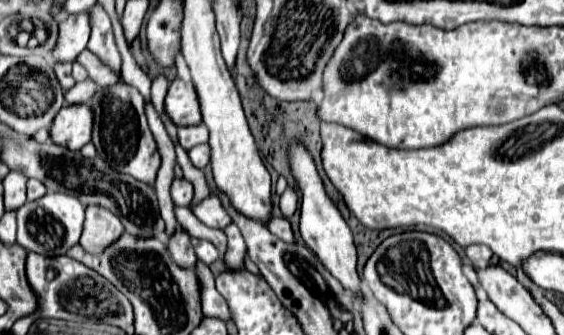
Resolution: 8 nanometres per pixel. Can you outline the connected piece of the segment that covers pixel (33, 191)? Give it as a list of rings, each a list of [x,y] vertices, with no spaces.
[[[28,180],[28,200],[38,200],[46,194],[46,186],[40,182],[40,180]]]

